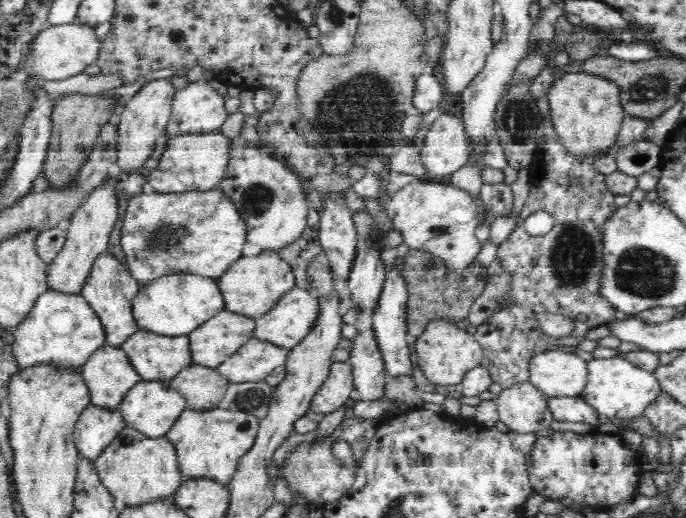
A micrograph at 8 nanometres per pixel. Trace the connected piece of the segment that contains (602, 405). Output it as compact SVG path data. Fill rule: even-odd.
M620 356L590 360L588 372L589 381L578 397L593 406L598 415L615 416L617 420L644 415L646 408L662 393L652 371L641 370Z

